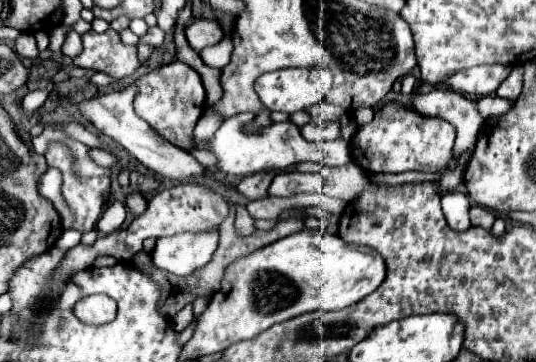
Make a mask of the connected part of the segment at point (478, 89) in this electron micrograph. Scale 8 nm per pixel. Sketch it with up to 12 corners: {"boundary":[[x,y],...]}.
{"boundary":[[481,65],[451,75],[449,89],[471,97],[495,93],[507,65]]}

